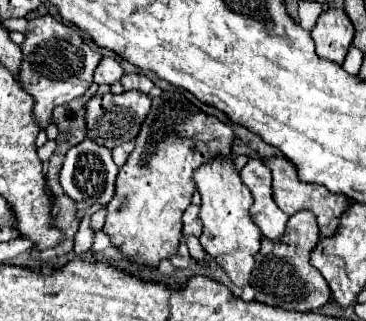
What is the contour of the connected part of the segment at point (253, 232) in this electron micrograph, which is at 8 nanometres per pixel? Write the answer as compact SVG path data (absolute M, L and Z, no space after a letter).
M212 158L204 162L198 170L194 170L194 182L202 196L200 206L200 220L202 220L202 236L200 244L204 250L218 262L218 266L224 268L224 272L230 276L230 280L236 286L248 286L250 284L250 272L254 268L254 254L260 248L262 232L250 218L250 206L252 206L252 194L240 180L240 174L232 162L232 158Z

